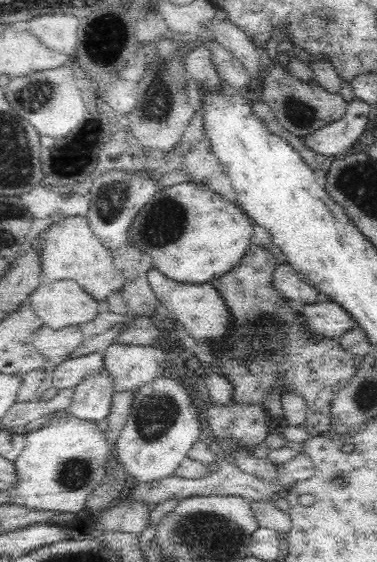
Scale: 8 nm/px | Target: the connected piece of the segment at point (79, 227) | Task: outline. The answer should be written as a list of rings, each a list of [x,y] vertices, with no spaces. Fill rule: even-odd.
[[[64,216],[39,233],[41,273],[50,282],[74,280],[86,290],[96,302],[100,303],[109,293],[122,290],[125,277],[113,262],[111,251],[92,231],[85,216]]]

